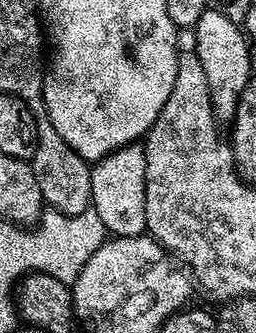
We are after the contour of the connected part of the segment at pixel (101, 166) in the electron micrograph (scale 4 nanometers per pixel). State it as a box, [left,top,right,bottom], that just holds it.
[90,143,146,236]

